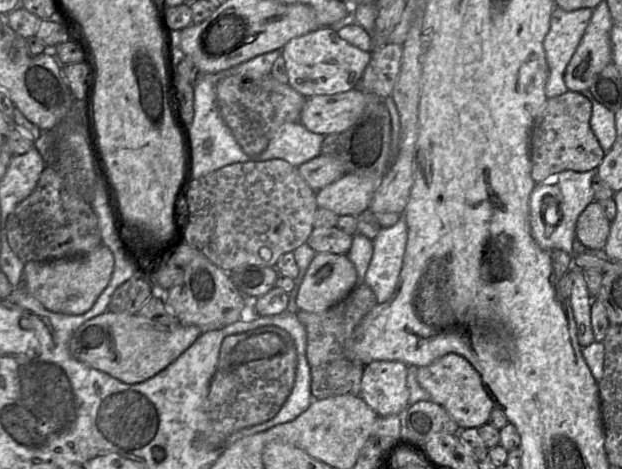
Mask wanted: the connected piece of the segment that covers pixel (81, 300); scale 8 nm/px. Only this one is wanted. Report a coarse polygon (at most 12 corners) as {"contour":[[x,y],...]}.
{"contour":[[105,245],[29,261],[26,290],[48,310],[87,312],[108,286]]}

